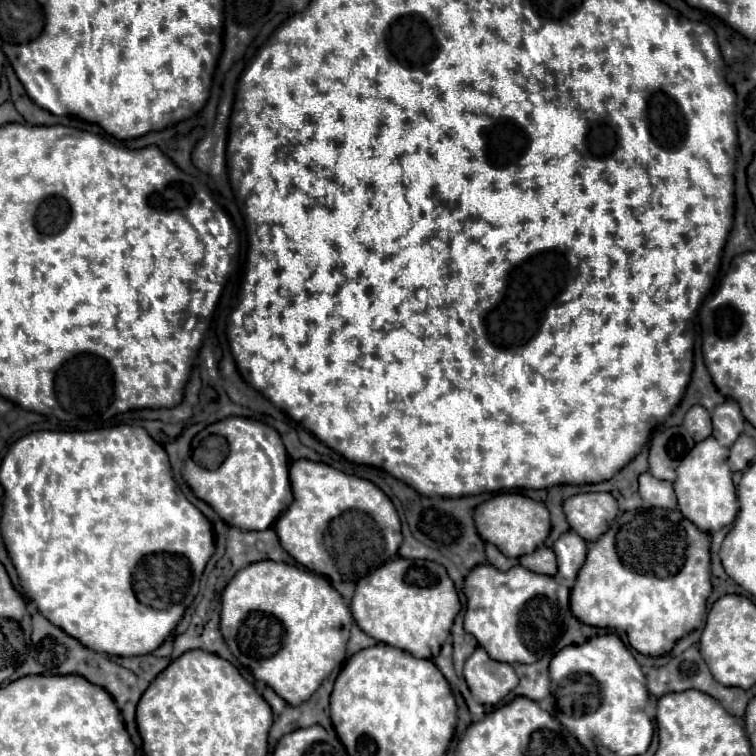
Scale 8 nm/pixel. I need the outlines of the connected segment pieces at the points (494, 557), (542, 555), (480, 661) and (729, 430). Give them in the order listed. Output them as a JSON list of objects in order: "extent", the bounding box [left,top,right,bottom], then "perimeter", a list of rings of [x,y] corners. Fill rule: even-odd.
[{"extent":[485,543,517,571],"perimeter":[[[487,543],[485,545],[485,553],[487,553],[487,559],[493,567],[497,567],[499,571],[509,571],[513,565],[517,565],[517,559],[507,559],[495,545]]]},{"extent":[519,547,557,575],"perimeter":[[[539,547],[535,549],[531,555],[523,555],[519,557],[519,563],[523,567],[527,567],[529,571],[541,573],[541,575],[555,575],[557,573],[557,561],[555,561],[555,553],[551,547]]]},{"extent":[463,647,519,705],"perimeter":[[[477,647],[465,661],[463,675],[475,701],[485,705],[497,705],[519,683],[513,667],[491,659],[483,647]]]},{"extent":[713,399,745,447],"perimeter":[[[729,399],[721,405],[717,405],[713,411],[713,437],[721,445],[731,447],[735,443],[735,439],[741,435],[743,423],[745,423],[745,419],[741,415],[737,401]]]}]

